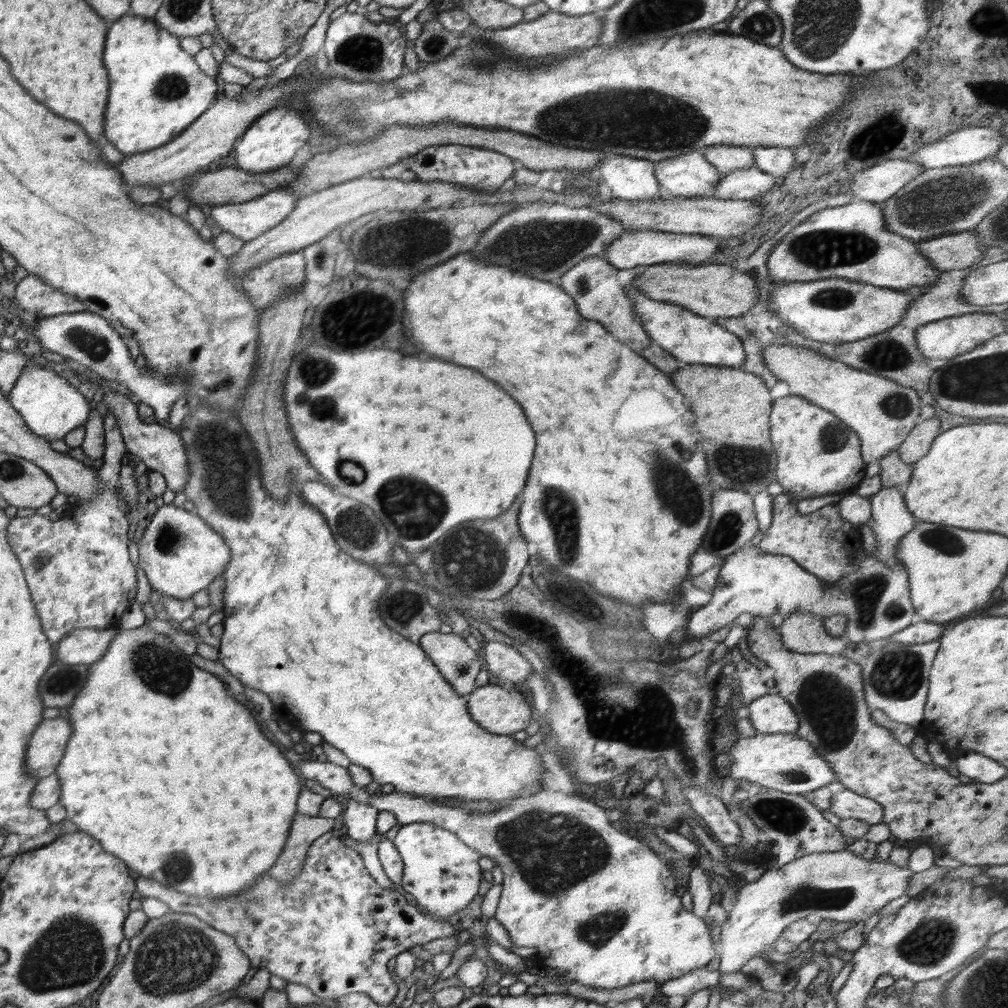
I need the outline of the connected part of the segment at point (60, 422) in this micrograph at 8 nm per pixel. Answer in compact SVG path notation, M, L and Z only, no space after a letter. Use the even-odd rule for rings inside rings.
M27 362L18 382L10 390L8 401L30 431L48 442L63 440L78 427L85 426L92 416L92 404L88 404L80 392L76 392L63 377L56 376L52 369L38 368L34 362Z

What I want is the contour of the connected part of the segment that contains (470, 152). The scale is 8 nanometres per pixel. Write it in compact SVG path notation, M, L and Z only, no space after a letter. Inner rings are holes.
M450 145L429 146L414 155L414 162L408 164L420 181L446 181L464 185L478 191L496 191L512 181L517 163L509 156L482 147Z

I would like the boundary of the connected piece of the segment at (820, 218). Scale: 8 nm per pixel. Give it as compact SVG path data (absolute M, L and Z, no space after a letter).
M855 199L852 202L818 211L803 222L798 220L792 231L776 243L766 259L768 274L774 281L806 282L827 278L844 278L887 289L912 290L926 288L942 273L918 252L917 244L910 238L889 232L885 226L880 203Z

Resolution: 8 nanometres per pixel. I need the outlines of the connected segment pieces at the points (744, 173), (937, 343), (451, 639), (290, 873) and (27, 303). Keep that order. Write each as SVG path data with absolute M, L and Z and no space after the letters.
M750 166L730 173L720 172L720 181L712 189L712 197L733 201L748 201L758 197L768 189L776 187L776 177L766 174L760 168Z
M965 314L958 317L943 318L920 326L916 329L916 346L924 358L930 358L930 360L951 359L970 352L983 342L1004 332L1006 332L1006 326L1004 326L1002 314Z
M439 631L425 634L424 637L420 638L418 643L458 694L470 694L475 689L476 677L481 669L484 668L480 651L473 650L462 637L454 633L444 634Z
M298 814L294 818L294 824L292 824L290 832L288 832L286 844L283 846L284 850L276 858L276 862L274 862L268 874L278 882L290 884L300 874L300 870L306 862L306 854L310 845L322 834L332 831L333 827L333 818Z
M25 275L15 287L18 308L24 312L38 313L47 317L85 310L85 303L76 297L68 297L60 289L50 286L36 275Z

